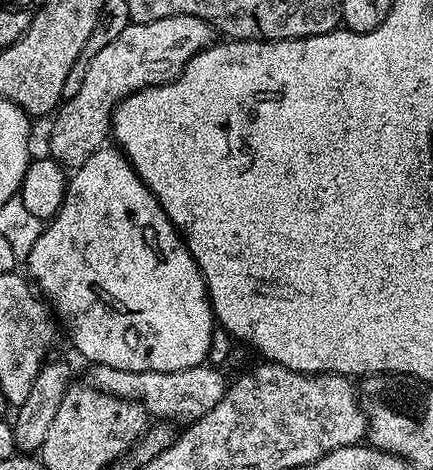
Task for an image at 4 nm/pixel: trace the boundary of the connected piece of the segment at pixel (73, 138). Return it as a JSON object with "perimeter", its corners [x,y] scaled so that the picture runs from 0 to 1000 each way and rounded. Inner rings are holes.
{"perimeter":[[[393,34],[363,38],[363,47],[289,55],[289,64],[279,64],[279,72],[270,72],[270,81],[261,81],[261,89],[229,109],[215,132],[206,132],[206,151],[187,174],[187,191],[152,206],[125,240],[115,257],[115,338],[155,362],[187,355],[196,336],[249,304],[266,228],[291,204],[330,187],[351,187],[356,179],[388,179],[418,160],[423,145],[467,102],[483,100],[490,89],[487,53],[443,34]]]}

